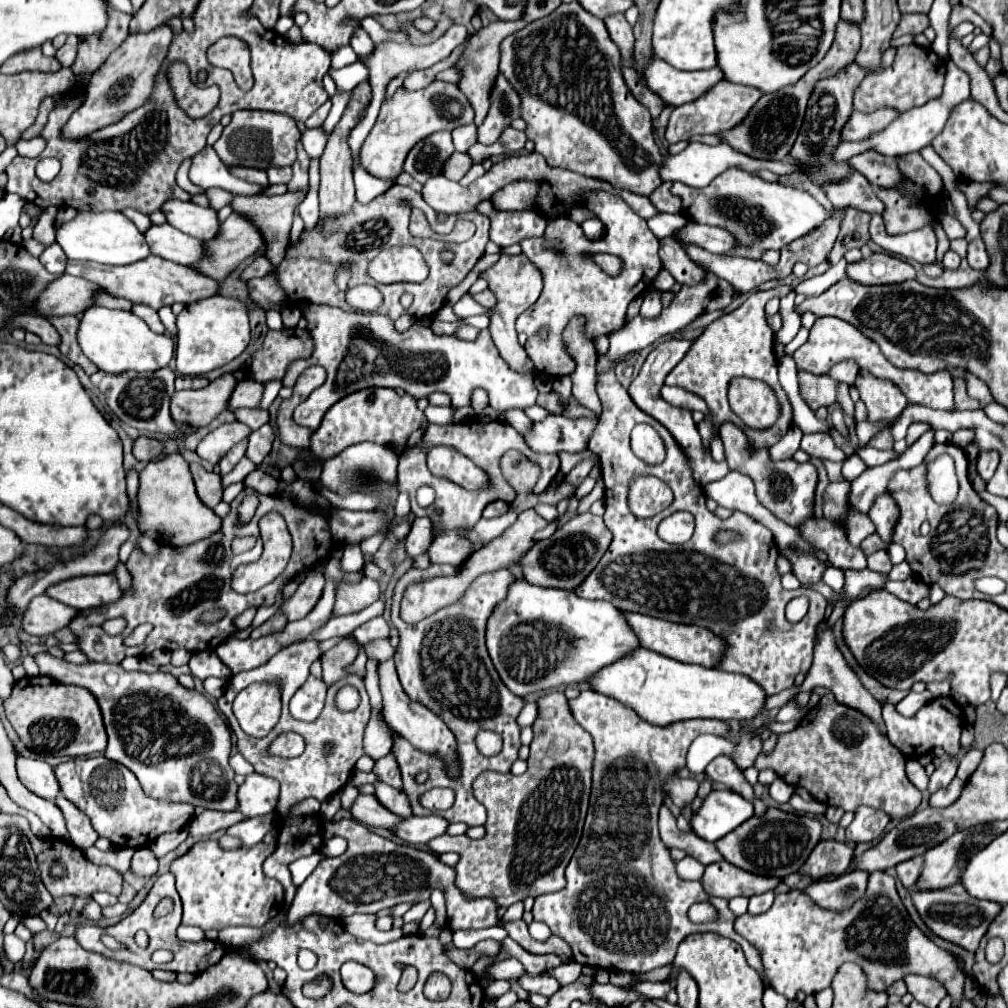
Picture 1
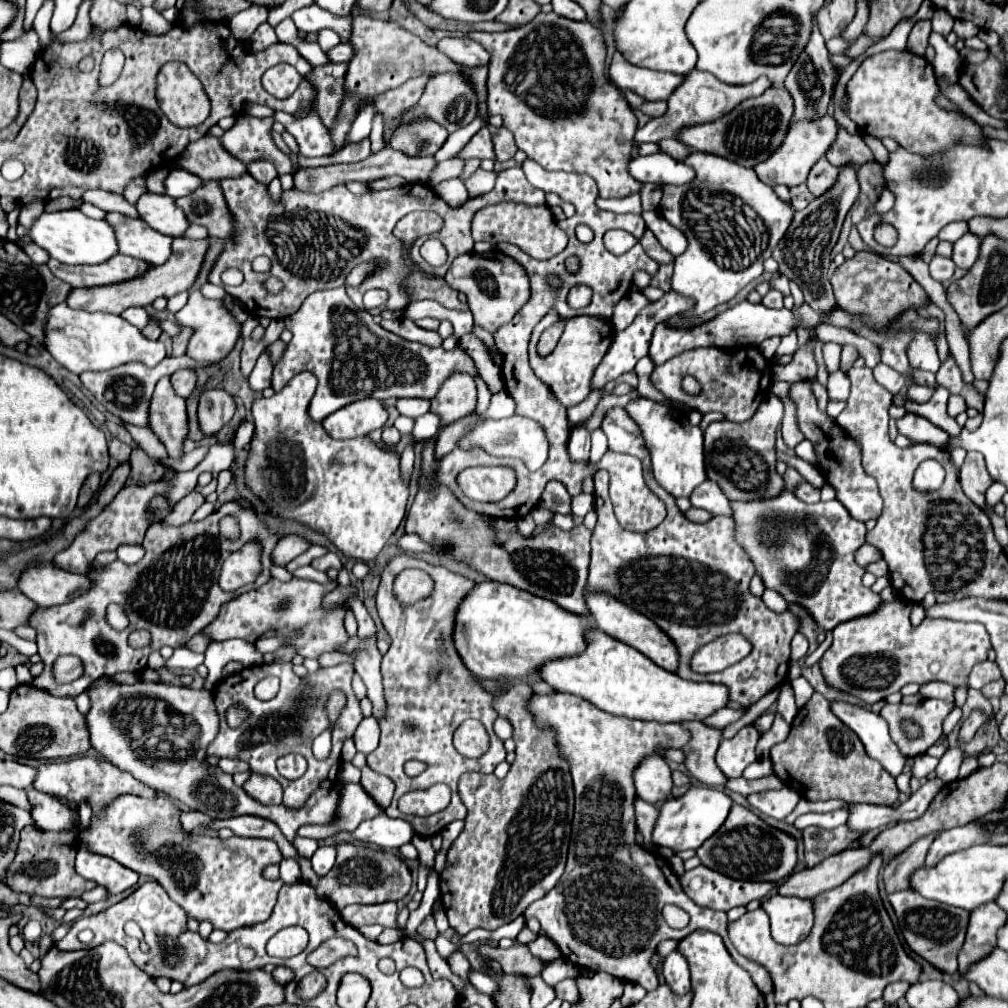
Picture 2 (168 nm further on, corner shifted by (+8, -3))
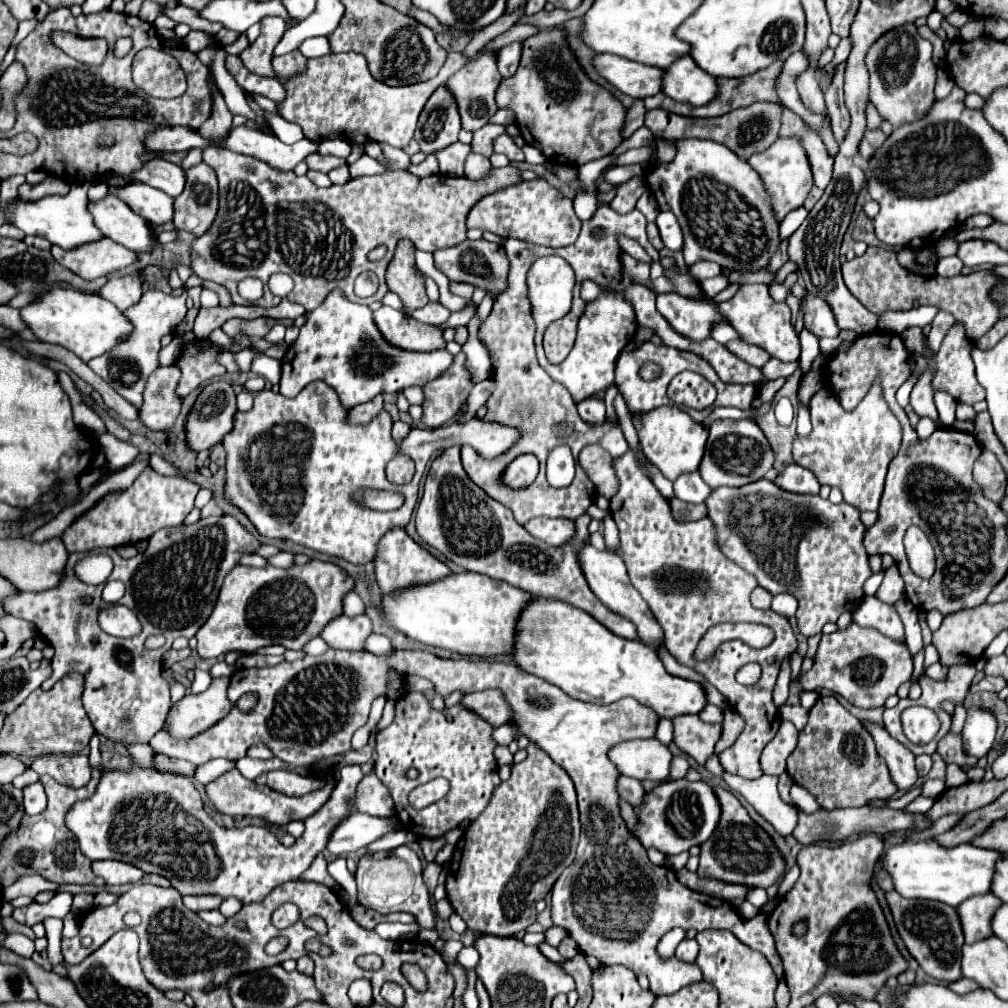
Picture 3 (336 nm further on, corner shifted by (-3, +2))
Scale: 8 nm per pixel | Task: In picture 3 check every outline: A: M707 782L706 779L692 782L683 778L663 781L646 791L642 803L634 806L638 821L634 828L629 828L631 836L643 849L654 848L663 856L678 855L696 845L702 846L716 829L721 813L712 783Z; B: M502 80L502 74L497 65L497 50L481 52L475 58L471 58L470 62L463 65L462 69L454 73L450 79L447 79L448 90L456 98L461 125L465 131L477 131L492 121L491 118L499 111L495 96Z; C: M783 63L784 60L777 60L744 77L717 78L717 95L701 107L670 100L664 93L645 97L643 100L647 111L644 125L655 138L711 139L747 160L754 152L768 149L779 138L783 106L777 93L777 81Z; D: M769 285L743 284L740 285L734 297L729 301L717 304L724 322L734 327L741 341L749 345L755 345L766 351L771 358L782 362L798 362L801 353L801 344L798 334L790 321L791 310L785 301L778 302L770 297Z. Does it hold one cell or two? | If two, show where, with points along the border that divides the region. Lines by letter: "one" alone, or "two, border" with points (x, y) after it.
A: one
B: one
C: two, border (781, 105), (779, 103), (758, 101), (712, 117), (685, 116), (659, 107), (647, 110)
D: one

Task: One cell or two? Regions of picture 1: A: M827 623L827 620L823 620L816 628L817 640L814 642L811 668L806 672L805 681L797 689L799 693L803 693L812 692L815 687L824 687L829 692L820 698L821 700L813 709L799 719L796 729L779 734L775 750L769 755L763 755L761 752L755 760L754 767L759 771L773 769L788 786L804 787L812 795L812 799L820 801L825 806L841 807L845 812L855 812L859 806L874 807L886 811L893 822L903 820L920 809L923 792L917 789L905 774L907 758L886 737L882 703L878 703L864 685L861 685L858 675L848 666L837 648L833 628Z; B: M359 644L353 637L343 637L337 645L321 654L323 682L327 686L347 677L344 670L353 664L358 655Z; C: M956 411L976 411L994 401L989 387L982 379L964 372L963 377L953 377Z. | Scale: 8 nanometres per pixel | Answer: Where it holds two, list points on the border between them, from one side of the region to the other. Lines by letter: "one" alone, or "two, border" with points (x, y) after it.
A: two, border (829, 692), (837, 702), (843, 703), (864, 714), (885, 734)
B: one
C: two, border (962, 377), (966, 391), (979, 402), (981, 407)

